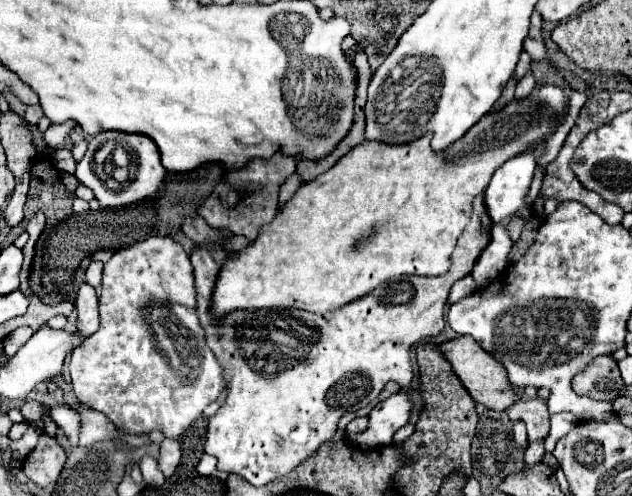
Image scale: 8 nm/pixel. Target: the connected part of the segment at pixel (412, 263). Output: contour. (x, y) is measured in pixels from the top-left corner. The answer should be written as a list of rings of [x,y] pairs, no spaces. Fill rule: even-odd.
[[[542,86],[526,100],[512,100],[504,110],[486,114],[474,130],[444,152],[430,148],[432,134],[400,146],[382,142],[362,142],[354,146],[328,172],[304,182],[296,194],[276,210],[274,220],[260,228],[256,240],[244,250],[226,256],[212,292],[212,322],[218,324],[220,318],[226,318],[226,314],[234,310],[300,308],[308,312],[330,312],[366,296],[392,276],[446,274],[456,240],[470,220],[474,196],[486,190],[498,166],[514,154],[526,152],[530,142],[544,138],[554,122],[566,114],[566,106],[568,98],[558,86]]]

